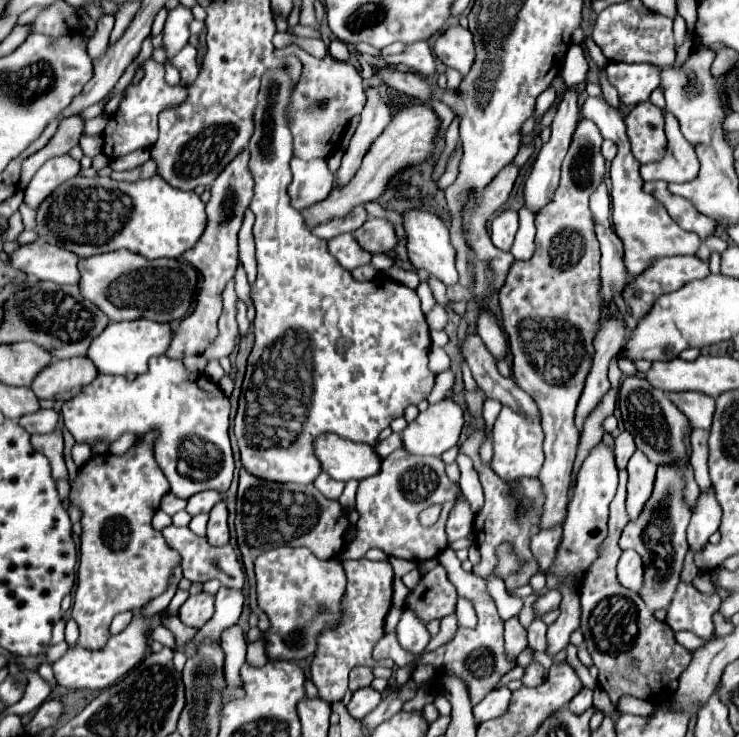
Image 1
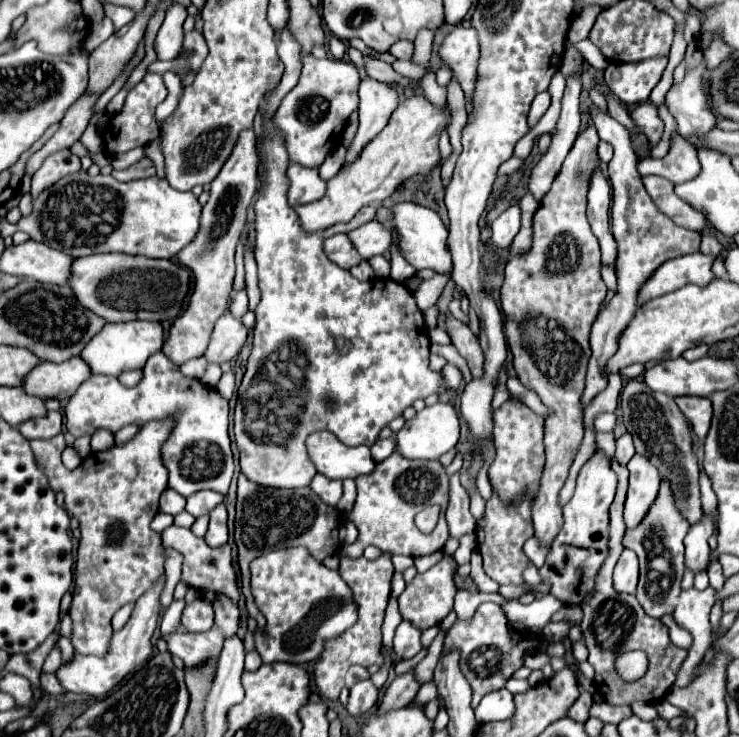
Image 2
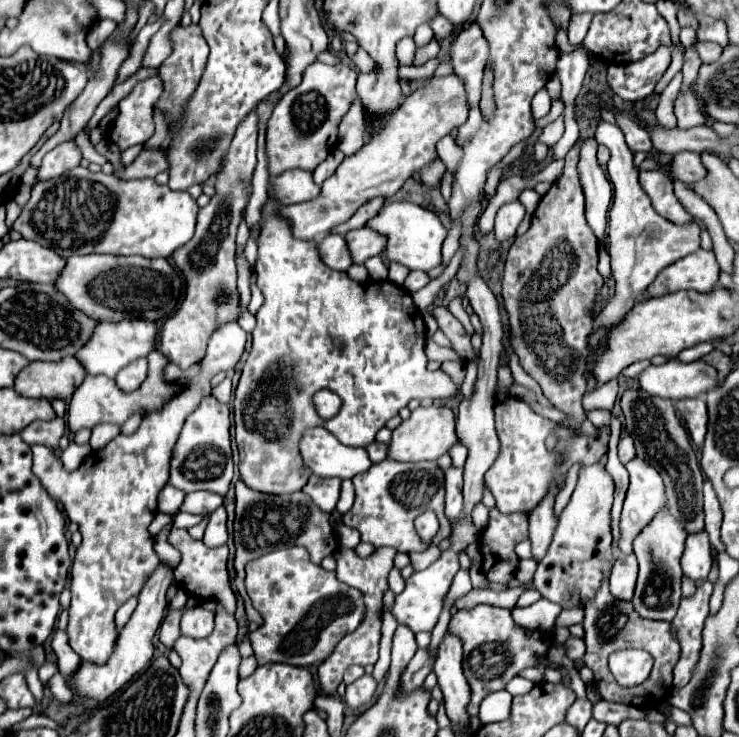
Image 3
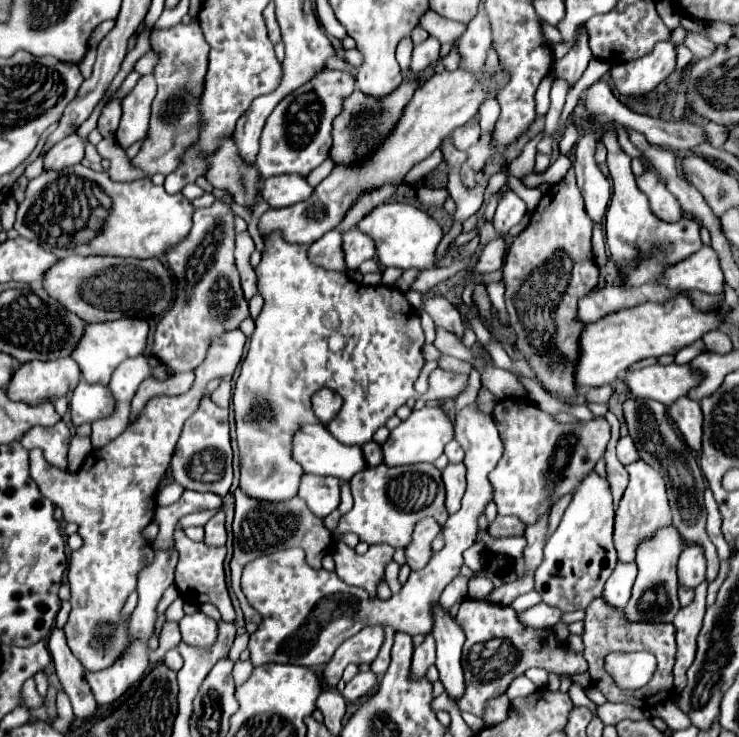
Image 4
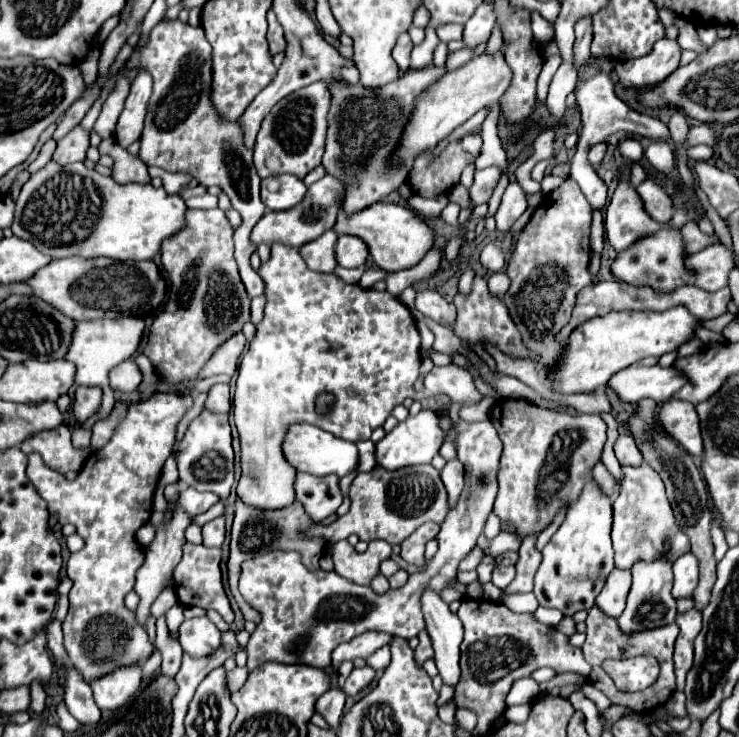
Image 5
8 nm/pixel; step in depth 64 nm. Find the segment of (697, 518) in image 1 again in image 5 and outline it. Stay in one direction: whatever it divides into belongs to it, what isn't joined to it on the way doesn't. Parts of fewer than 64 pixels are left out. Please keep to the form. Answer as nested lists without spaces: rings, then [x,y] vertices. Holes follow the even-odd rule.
[[[684,554],[680,556],[674,564],[672,564],[672,572],[674,572],[674,586],[672,586],[672,596],[674,600],[680,598],[690,598],[696,584],[698,584],[698,566],[696,566],[696,558],[692,554]]]

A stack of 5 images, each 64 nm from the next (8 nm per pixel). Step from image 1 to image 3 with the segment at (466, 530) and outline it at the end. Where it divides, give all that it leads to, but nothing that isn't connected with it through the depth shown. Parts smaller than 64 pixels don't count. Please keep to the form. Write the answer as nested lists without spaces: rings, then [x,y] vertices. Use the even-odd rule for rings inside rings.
[[[450,466],[446,476],[446,516],[448,520],[456,520],[462,514],[462,468]]]

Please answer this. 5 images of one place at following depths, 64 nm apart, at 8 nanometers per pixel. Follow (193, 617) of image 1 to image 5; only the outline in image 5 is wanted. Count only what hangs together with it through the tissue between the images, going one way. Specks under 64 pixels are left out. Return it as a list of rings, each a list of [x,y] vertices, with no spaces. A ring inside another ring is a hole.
[[[206,616],[184,620],[178,634],[182,650],[190,656],[212,656],[220,648],[220,632]]]

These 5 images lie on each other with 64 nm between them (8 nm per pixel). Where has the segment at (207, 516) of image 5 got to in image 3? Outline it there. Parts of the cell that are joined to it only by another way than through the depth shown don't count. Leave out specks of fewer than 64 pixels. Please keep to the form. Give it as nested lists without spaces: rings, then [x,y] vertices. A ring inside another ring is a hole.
[[[180,512],[176,518],[174,518],[174,526],[180,526],[180,528],[192,528],[194,524],[198,524],[200,520],[204,520],[206,516],[196,516],[196,514],[186,514],[186,512]]]

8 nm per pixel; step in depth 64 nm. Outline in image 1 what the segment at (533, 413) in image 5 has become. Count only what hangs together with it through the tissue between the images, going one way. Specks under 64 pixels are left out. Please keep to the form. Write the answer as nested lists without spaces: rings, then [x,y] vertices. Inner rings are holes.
[[[502,406],[492,434],[494,434],[494,460],[490,466],[496,474],[502,476],[504,482],[516,482],[518,478],[538,478],[538,472],[544,462],[542,428],[538,418],[528,418],[524,414],[516,414],[508,406]]]

